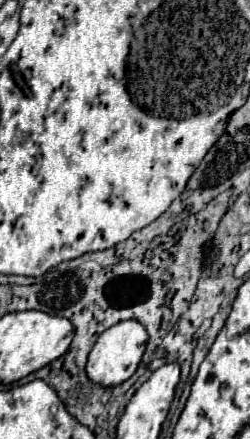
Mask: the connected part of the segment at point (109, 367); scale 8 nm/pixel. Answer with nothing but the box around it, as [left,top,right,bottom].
[86,321,148,387]

